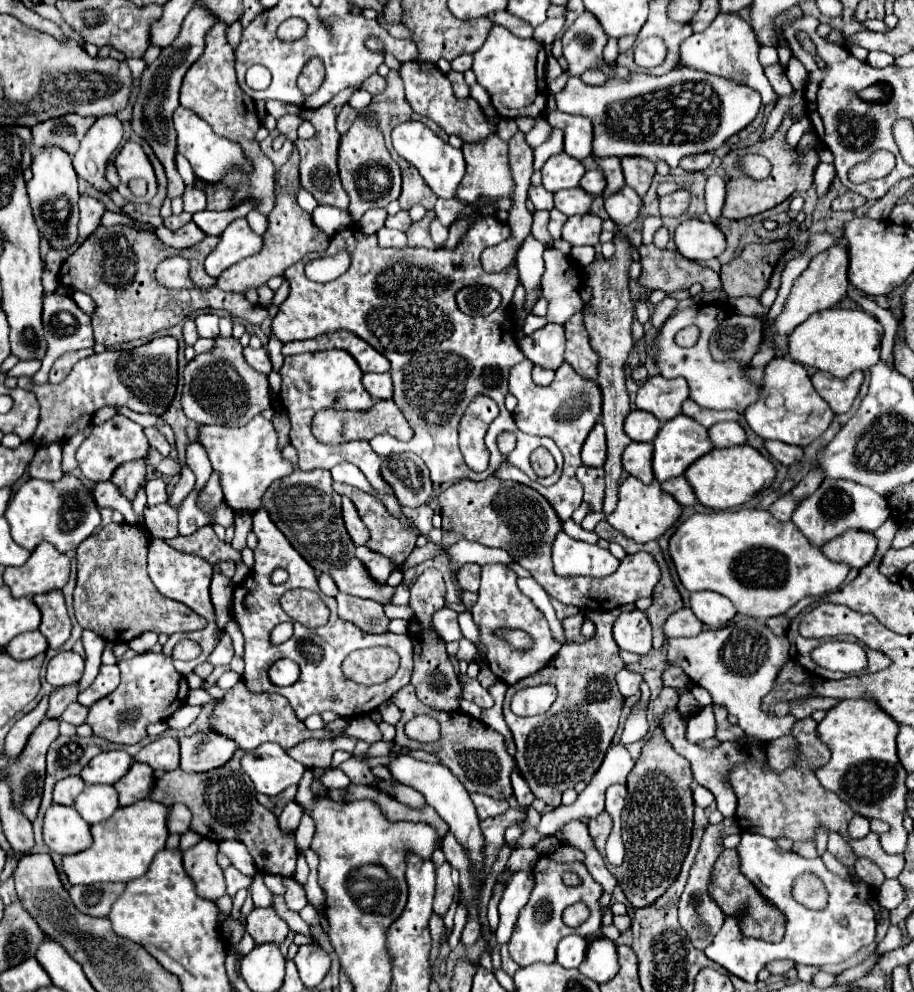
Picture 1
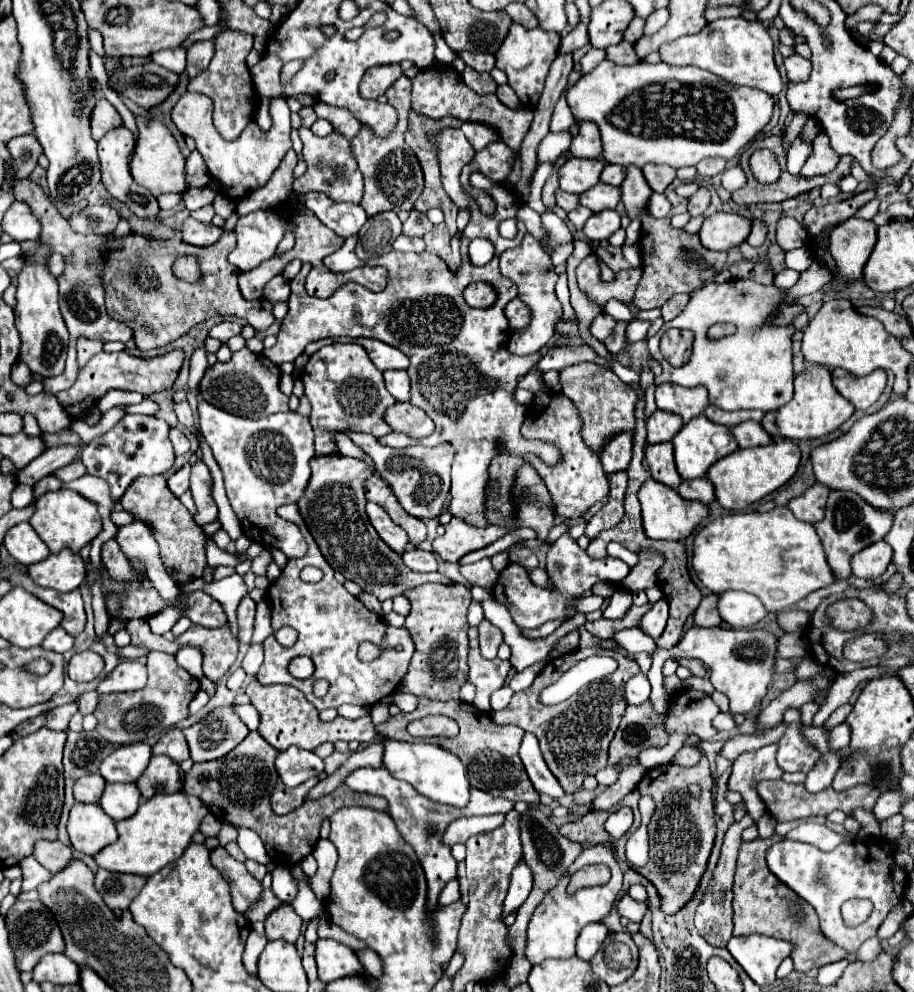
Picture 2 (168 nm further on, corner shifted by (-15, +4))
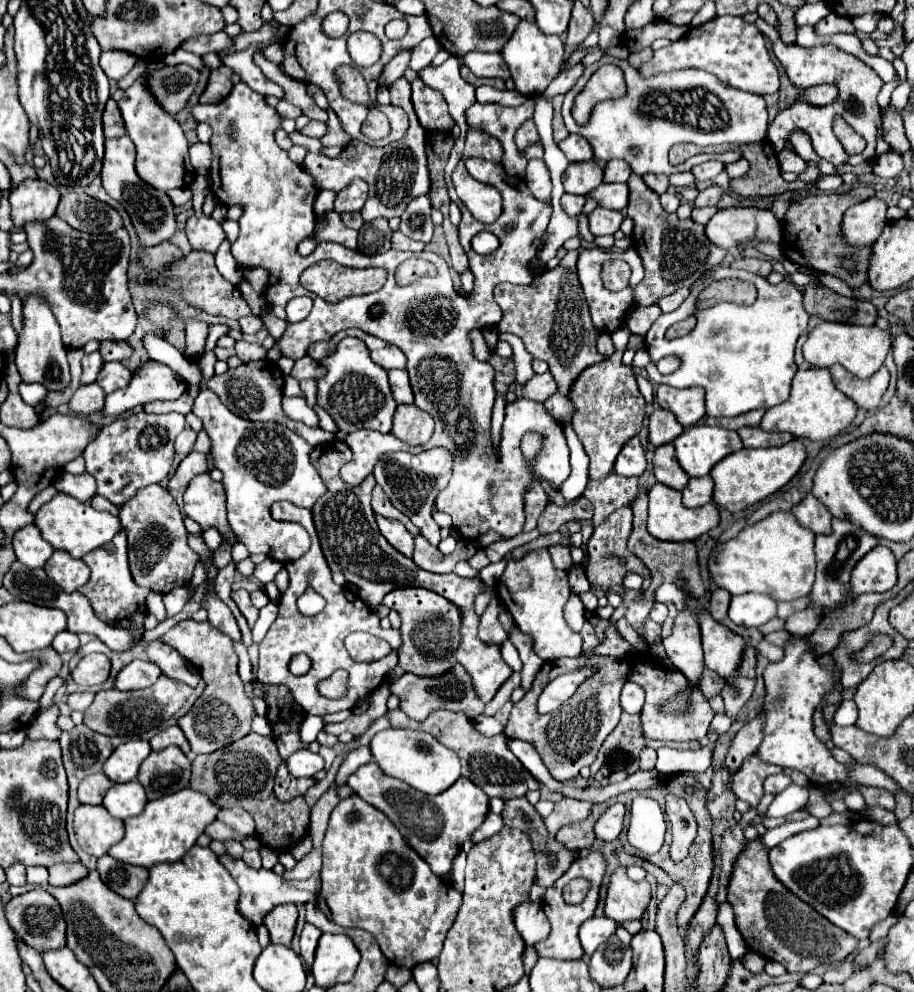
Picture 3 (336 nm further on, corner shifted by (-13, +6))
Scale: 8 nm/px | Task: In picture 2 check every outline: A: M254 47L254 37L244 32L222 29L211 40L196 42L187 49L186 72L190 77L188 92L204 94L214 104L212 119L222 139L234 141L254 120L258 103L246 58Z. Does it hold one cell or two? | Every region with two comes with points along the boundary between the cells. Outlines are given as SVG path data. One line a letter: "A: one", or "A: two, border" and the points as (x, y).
A: two, border (213, 38), (213, 54), (208, 65), (190, 79)

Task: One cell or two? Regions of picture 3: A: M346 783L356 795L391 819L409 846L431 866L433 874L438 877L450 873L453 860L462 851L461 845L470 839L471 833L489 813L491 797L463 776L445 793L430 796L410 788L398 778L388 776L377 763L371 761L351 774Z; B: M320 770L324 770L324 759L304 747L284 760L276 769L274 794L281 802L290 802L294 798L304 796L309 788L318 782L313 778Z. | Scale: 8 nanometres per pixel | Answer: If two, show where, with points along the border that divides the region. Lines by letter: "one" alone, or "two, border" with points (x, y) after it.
A: one
B: two, border (285, 763), (287, 770), (294, 776), (312, 777)

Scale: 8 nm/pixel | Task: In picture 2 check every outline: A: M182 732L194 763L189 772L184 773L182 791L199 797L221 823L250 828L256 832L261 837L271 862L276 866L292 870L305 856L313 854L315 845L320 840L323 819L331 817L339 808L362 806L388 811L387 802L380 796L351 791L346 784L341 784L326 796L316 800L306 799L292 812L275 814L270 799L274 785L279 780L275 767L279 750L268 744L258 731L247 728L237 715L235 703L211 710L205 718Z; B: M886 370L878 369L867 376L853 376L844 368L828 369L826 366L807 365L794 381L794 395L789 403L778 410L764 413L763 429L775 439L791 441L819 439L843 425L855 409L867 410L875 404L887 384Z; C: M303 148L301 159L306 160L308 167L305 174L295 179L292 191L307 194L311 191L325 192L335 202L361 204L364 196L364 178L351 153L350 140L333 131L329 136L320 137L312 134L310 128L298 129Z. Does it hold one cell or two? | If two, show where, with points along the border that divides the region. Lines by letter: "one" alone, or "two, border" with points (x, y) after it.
A: two, border (249, 730), (247, 735), (225, 755), (219, 756), (216, 759), (194, 763)
B: two, border (831, 370), (832, 384), (856, 408)
C: one

